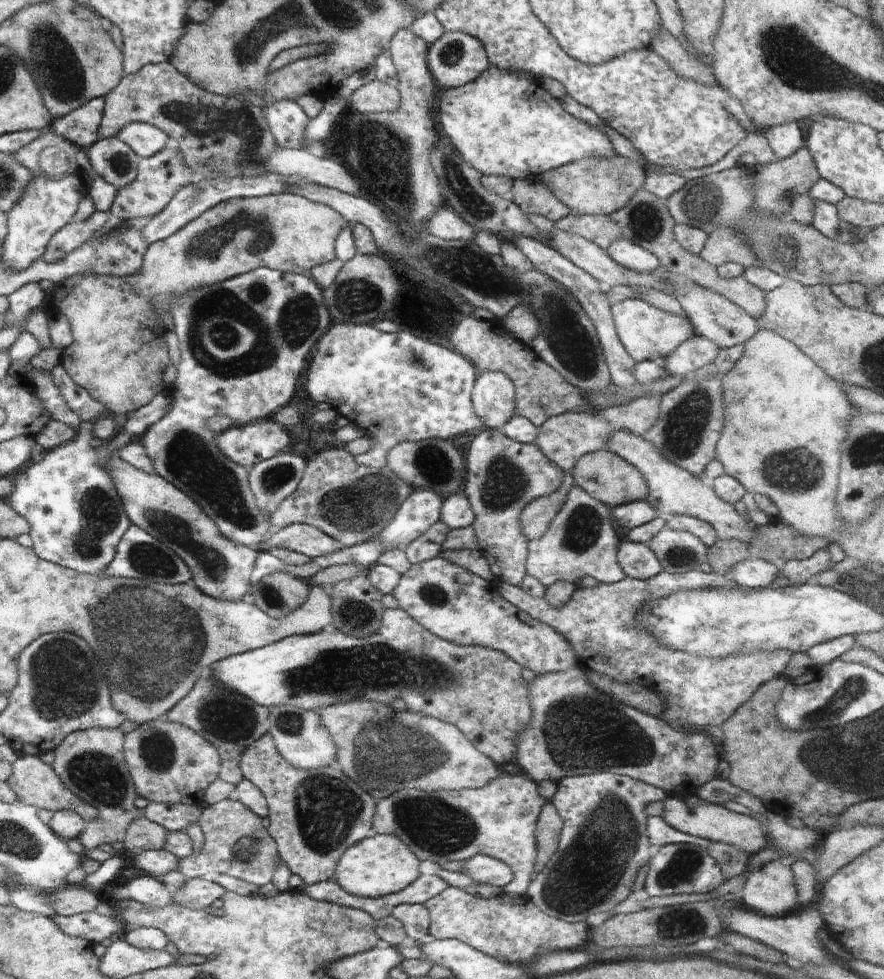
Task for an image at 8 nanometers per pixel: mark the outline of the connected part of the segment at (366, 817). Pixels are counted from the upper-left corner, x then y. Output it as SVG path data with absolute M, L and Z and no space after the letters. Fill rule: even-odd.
M266 733L242 754L240 770L243 778L256 786L266 798L269 809L268 820L270 820L267 830L277 845L279 858L284 860L291 875L300 876L305 886L333 878L338 860L344 852L359 841L376 834L372 829L372 816L376 812L377 801L370 794L366 794L358 784L354 784L350 778L344 776L344 772L336 764L316 770L294 768L280 756L272 736Z

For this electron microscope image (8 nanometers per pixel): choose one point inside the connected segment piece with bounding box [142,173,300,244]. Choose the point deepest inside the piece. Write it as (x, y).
(189, 202)

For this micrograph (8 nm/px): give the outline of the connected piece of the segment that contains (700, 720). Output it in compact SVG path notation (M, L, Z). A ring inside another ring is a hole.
M663 527L645 545L656 554L662 566L662 571L650 579L625 577L622 581L601 583L594 588L579 586L571 600L558 608L548 606L542 596L532 598L524 588L503 581L498 581L498 592L512 606L562 634L568 644L572 644L576 660L583 670L604 674L616 682L620 680L622 684L644 684L644 688L656 692L664 702L664 710L656 717L666 724L721 727L764 682L784 675L792 654L787 649L774 652L758 650L730 654L726 658L704 658L664 648L664 644L660 644L648 628L640 626L640 620L636 618L644 604L668 598L680 590L720 590L732 586L736 590L736 584L726 575L715 571L706 574L698 570L711 557L712 551L690 532Z

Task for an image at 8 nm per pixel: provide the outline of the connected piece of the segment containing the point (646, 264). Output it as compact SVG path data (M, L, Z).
M616 238L606 250L608 257L616 264L636 272L636 274L648 274L659 266L658 258L654 254L644 250L638 244L632 244L628 238Z

